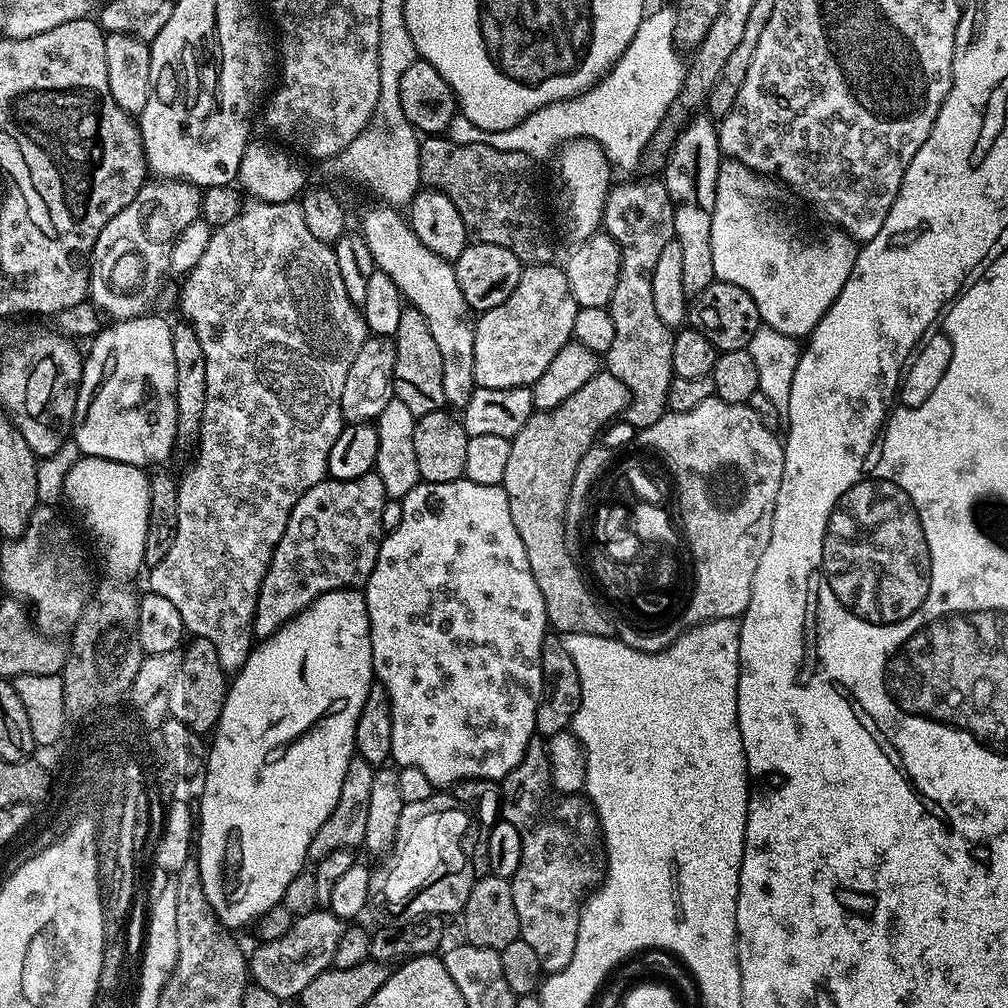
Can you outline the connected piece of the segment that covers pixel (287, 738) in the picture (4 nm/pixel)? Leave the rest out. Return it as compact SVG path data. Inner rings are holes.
M339 588L322 594L309 608L302 610L293 620L283 624L273 636L267 636L266 639L259 641L249 652L240 671L231 677L226 702L222 706L222 714L211 737L213 740L212 742L210 740L210 747L207 749L207 763L202 772L204 789L200 792L200 812L198 808L198 859L202 890L206 890L206 898L225 929L244 928L247 924L255 925L275 904L283 901L286 886L290 886L290 882L299 872L305 871L309 863L308 851L314 834L318 834L322 822L326 822L326 818L330 818L330 813L334 811L334 806L338 806L342 778L346 778L346 766L350 766L356 752L358 714L362 714L366 694L373 683L368 607L364 601L363 591L354 588Z

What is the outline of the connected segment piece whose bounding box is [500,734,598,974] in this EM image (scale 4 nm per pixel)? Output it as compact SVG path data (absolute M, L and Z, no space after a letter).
M537 734L526 746L526 754L522 762L518 762L518 766L514 766L514 770L510 770L510 774L504 777L500 784L500 816L506 822L510 822L510 826L514 826L514 830L518 830L522 838L522 862L518 862L518 870L511 879L514 910L518 910L520 939L533 948L540 963L541 973L557 972L562 970L566 962L570 962L570 958L574 956L582 897L598 876L598 868L596 872L596 852L598 856L596 813L579 795L560 799L554 795L548 779L546 740L545 737Z

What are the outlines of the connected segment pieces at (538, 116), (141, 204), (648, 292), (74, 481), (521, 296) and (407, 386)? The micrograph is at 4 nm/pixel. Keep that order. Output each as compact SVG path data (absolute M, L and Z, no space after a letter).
M672 8L649 11L612 69L585 92L542 106L518 126L510 126L510 130L482 130L482 126L474 126L470 118L458 114L446 135L455 144L485 144L494 146L494 150L524 152L537 162L547 156L555 157L556 148L563 149L569 142L592 141L605 153L610 165L617 169L636 168L664 119L669 119L684 81L686 64L683 59L680 61L675 26L676 13Z
M148 182L130 202L123 208L98 234L98 242L92 251L92 262L88 274L88 296L91 303L105 316L113 321L129 320L135 316L143 316L156 300L160 292L160 283L164 274L169 271L172 244L182 234L186 226L200 216L200 198L202 192L194 184L183 182Z
M663 179L656 180L628 180L625 184L613 183L608 190L608 197L604 203L603 231L620 248L620 273L618 284L614 286L614 294L608 303L608 313L614 326L614 342L610 342L610 350L606 354L606 371L614 374L622 386L628 391L628 404L624 408L623 423L629 424L633 430L649 428L658 422L665 414L667 402L666 394L670 390L672 381L672 337L673 329L668 328L658 318L658 310L654 310L654 290L652 289L652 275L654 265L666 247L666 242L674 239L674 208L672 199L666 190Z
M81 455L78 462L66 474L63 499L81 516L88 520L88 528L96 535L96 544L104 555L104 564L113 572L113 577L128 578L132 568L145 567L142 544L146 542L148 515L150 514L150 476L147 471L126 462L114 462L97 456Z
M555 263L527 265L520 273L518 286L514 286L514 294L510 294L510 298L506 298L506 302L502 302L502 306L494 306L494 310L486 310L479 313L478 319L475 321L474 382L476 386L478 388L526 388L531 386L538 378L542 378L542 373L546 371L546 366L550 366L550 361L556 357L558 350L562 350L562 346L566 346L572 340L574 318L577 311L578 305L574 294L570 294L570 282L566 282L566 274L563 267L557 266Z
M405 307L394 337L394 374L392 391L410 409L410 414L425 416L445 407L442 394L442 353L434 343L434 334L426 326L426 318L414 307Z

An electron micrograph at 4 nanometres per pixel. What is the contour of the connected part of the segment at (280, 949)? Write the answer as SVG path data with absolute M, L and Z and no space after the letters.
M317 910L305 916L295 917L290 930L282 934L282 938L274 938L274 942L257 943L257 948L250 952L251 979L258 986L270 990L270 994L274 994L281 1002L288 1002L291 996L292 999L299 997L300 992L306 990L306 986L310 986L314 978L318 978L318 974L333 967L334 950L338 950L338 942L342 938L345 927L345 921L338 919L330 910Z

